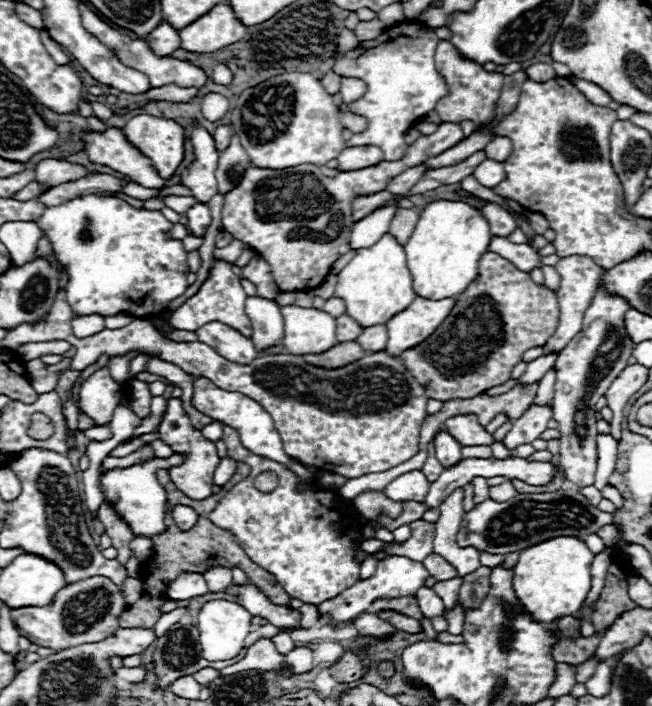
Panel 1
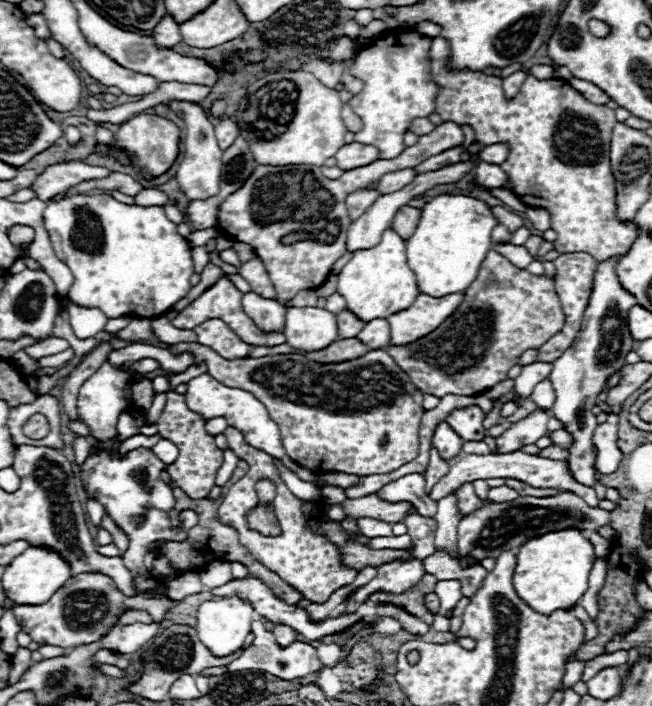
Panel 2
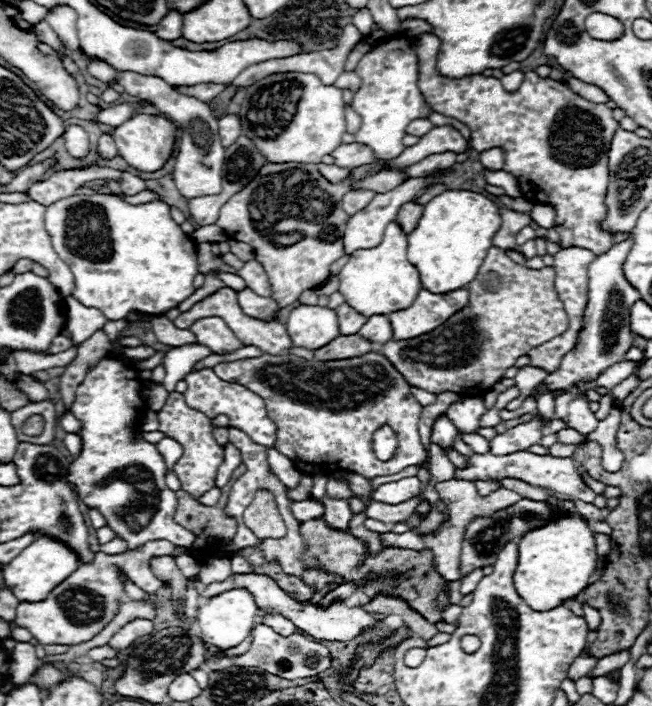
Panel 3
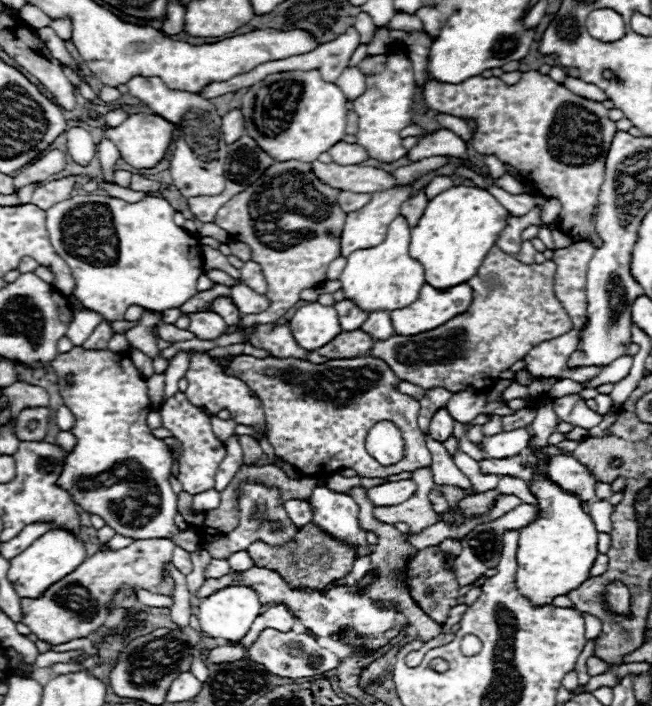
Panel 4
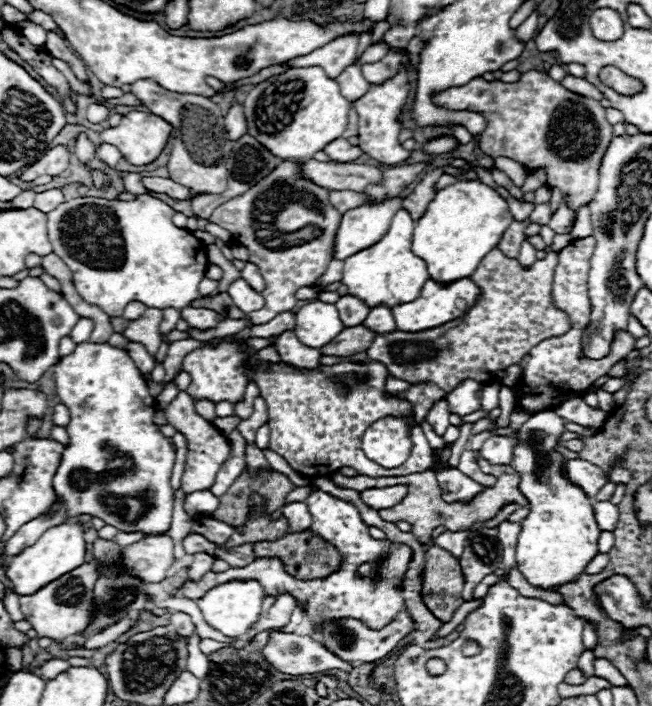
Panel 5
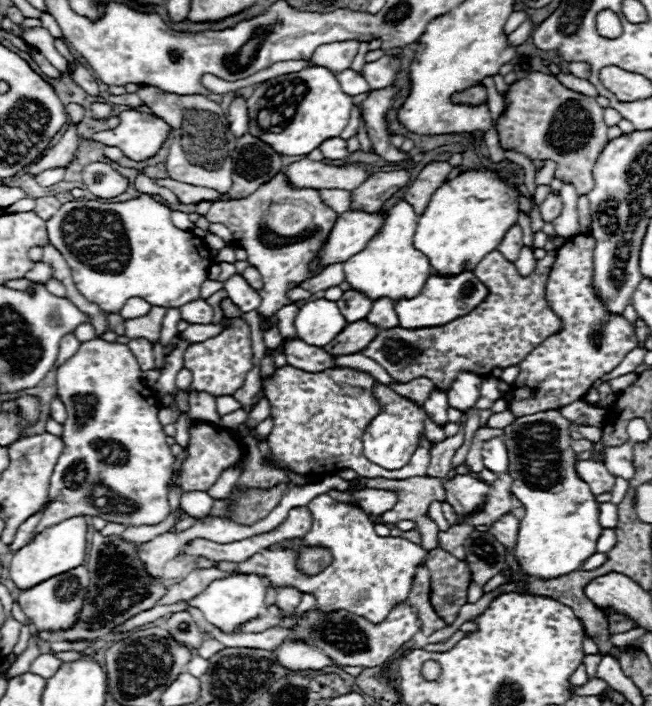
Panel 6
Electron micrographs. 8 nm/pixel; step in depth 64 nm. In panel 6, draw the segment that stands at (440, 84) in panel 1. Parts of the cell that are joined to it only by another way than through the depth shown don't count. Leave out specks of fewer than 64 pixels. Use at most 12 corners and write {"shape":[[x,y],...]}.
{"shape":[[394,86],[372,90],[358,106],[364,110],[376,154],[388,162],[404,160],[390,144],[386,112]]}

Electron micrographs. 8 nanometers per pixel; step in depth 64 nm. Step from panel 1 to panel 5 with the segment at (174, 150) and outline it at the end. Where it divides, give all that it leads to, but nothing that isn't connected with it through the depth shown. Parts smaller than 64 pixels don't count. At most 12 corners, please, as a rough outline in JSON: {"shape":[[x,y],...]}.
{"shape":[[128,112],[100,132],[130,164],[164,150],[172,126],[160,116]]}

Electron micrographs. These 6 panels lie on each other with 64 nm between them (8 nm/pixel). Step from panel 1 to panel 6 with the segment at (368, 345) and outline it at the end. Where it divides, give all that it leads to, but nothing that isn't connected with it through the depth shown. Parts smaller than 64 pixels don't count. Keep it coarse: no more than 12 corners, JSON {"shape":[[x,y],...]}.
{"shape":[[378,298],[366,318],[380,330],[400,326],[394,302]]}

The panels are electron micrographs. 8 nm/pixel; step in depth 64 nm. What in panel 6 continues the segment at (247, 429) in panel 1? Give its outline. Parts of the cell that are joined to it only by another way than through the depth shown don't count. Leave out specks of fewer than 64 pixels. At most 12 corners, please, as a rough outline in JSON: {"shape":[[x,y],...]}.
{"shape":[[242,318],[192,342],[184,366],[192,390],[232,394],[252,370],[250,326]]}

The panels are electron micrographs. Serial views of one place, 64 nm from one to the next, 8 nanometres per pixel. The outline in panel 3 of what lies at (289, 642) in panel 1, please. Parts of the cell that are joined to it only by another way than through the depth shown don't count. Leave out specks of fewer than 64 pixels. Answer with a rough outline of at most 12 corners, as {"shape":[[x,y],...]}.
{"shape":[[274,612],[260,616],[256,624],[266,624],[282,636],[296,632],[292,620]]}

